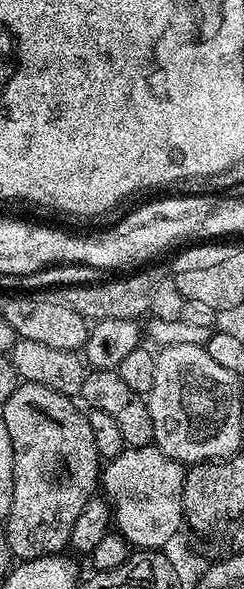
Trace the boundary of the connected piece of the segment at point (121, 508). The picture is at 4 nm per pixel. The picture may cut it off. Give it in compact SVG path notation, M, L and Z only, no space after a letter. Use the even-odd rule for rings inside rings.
M128 446L116 458L105 461L100 472L101 491L112 505L113 527L138 550L165 549L168 538L184 528L182 499L185 481L186 468L156 446Z

